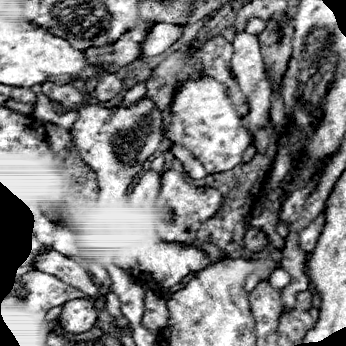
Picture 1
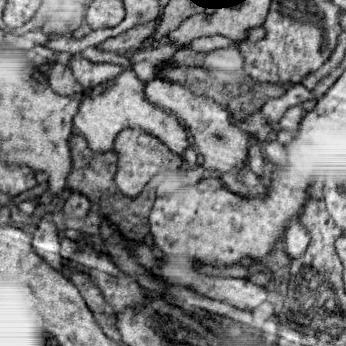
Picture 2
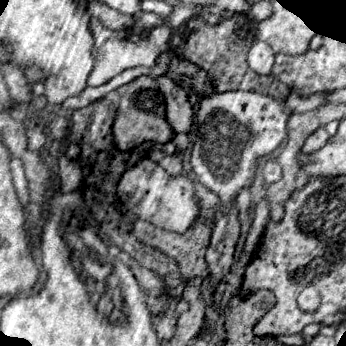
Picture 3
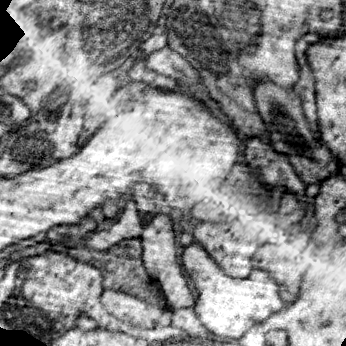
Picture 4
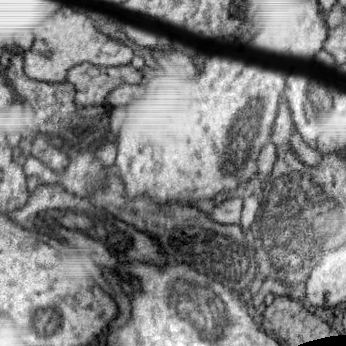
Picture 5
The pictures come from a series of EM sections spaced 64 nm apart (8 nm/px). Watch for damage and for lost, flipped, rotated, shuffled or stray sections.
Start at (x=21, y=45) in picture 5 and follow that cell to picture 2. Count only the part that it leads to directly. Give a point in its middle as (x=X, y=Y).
(x=88, y=74)

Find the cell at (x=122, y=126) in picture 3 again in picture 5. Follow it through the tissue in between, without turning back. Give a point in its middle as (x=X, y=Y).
(x=95, y=83)

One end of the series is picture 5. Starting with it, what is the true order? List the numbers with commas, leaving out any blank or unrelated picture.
5, 4, 2, 1, 3

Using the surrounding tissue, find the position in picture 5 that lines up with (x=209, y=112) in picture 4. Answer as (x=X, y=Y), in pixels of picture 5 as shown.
(x=164, y=190)

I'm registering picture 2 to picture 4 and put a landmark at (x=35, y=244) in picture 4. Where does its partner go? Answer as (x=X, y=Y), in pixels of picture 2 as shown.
(x=323, y=82)

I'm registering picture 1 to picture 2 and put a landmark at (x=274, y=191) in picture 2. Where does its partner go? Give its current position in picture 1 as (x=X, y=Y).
(x=140, y=78)

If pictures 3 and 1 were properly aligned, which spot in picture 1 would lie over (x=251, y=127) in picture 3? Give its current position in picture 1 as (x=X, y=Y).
(x=98, y=131)

